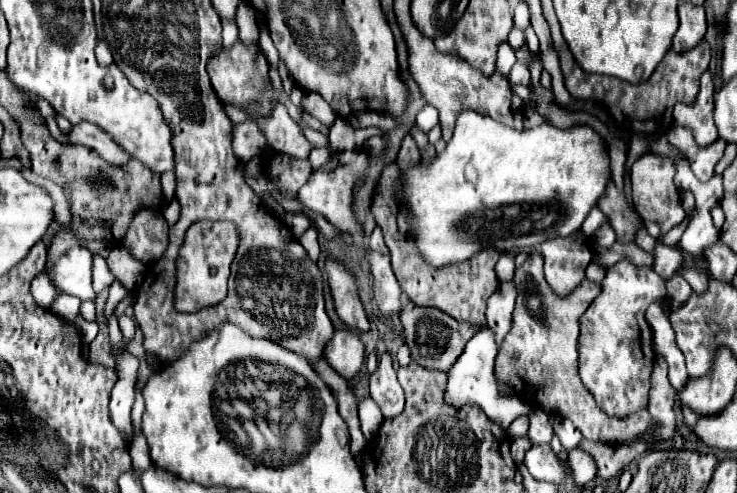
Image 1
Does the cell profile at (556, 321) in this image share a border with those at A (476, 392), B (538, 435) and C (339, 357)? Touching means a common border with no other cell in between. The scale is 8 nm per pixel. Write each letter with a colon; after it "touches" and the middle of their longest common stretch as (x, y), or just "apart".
A: touches (494, 364)
B: touches (543, 410)
C: apart

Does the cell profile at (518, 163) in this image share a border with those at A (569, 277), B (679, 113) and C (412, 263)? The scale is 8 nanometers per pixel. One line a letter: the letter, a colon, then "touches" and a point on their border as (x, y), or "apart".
A: touches (558, 236)
B: apart
C: touches (444, 264)

